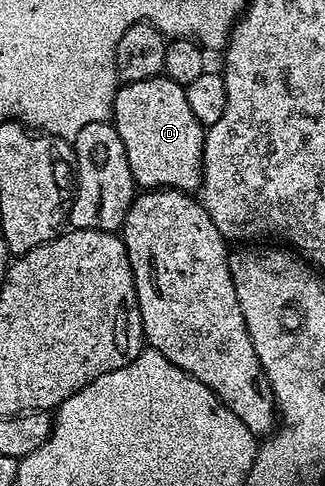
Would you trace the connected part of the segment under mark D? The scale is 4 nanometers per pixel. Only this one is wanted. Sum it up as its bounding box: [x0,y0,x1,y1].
[111,74,206,194]

